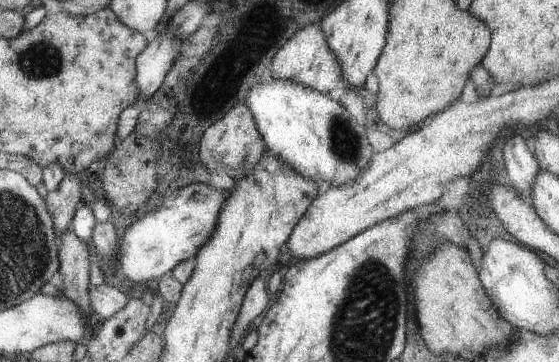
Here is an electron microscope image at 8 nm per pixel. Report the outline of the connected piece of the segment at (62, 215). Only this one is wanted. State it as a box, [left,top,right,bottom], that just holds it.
[45,172,85,239]

